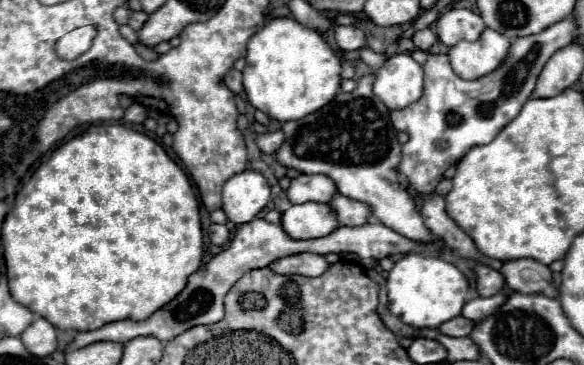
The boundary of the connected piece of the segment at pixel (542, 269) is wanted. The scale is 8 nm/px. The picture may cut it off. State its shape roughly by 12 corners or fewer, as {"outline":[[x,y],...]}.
{"outline":[[534,259],[506,261],[506,285],[522,295],[556,299],[546,265]]}

